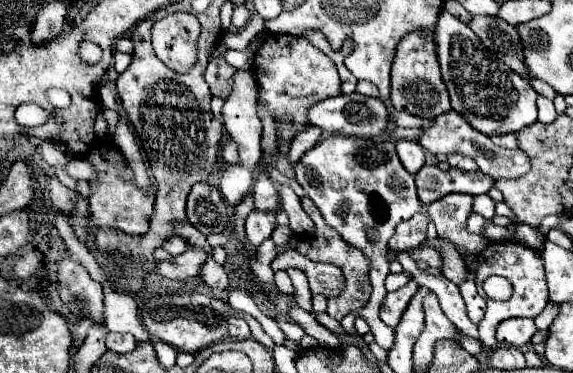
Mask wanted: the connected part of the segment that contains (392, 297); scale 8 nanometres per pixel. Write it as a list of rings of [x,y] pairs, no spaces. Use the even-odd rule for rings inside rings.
[[[407,282],[403,288],[395,290],[395,292],[389,292],[381,304],[381,320],[391,326],[391,328],[397,328],[403,312],[407,310],[407,304],[411,302],[411,298],[415,296],[417,292],[417,284],[415,282]]]

